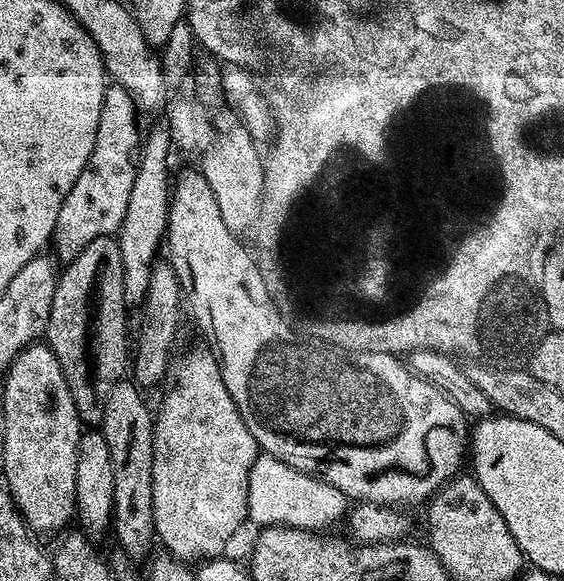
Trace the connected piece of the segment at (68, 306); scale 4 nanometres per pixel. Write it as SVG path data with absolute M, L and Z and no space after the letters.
M96 237L96 241L89 243L76 258L69 260L61 268L56 285L56 293L52 297L52 313L48 313L48 325L44 342L46 346L56 353L56 361L60 361L60 369L64 373L64 381L68 381L68 389L72 393L72 401L78 410L78 416L83 424L101 424L104 417L104 405L94 401L92 389L88 387L86 369L84 365L90 365L90 369L98 363L98 349L96 349L96 323L98 323L98 301L100 301L100 277L108 261L104 261L104 253L120 253L112 247L112 237Z

